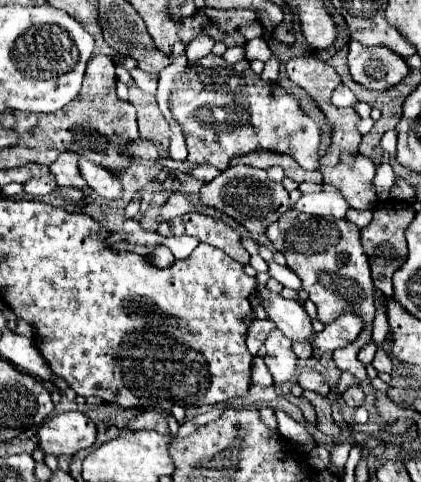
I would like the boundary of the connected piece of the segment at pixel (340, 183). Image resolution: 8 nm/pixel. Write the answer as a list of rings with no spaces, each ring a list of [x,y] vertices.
[[[343,153],[335,167],[321,167],[319,171],[323,173],[325,183],[337,185],[337,189],[343,191],[345,199],[349,199],[349,205],[353,209],[371,209],[375,205],[375,163],[369,157],[361,153]]]

